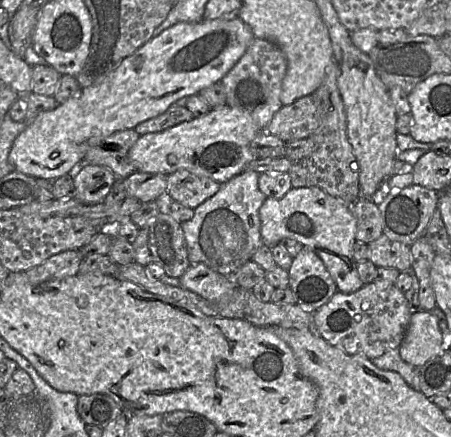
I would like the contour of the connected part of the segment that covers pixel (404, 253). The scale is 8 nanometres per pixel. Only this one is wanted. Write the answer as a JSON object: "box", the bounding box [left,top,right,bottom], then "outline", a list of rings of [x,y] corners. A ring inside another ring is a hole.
{"box":[368,234,412,272],"outline":[[[382,234],[368,244],[368,259],[376,267],[395,268],[400,272],[410,271],[412,255],[410,247]]]}

